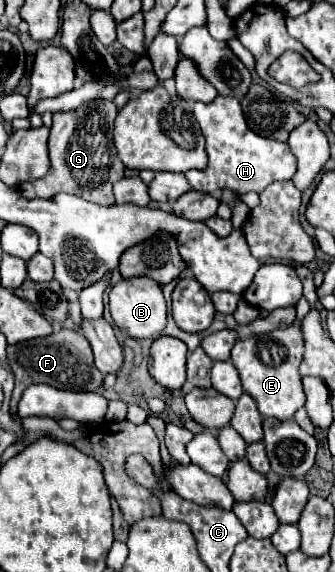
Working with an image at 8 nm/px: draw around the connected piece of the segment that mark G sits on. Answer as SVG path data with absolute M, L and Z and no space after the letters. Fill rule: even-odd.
M95 100L79 106L69 112L55 112L53 126L49 136L49 158L51 170L47 176L35 182L23 182L19 188L25 198L53 198L59 192L81 196L95 204L115 204L113 184L123 178L125 166L117 156L117 148L113 144L113 128L115 128L117 106L113 102Z

